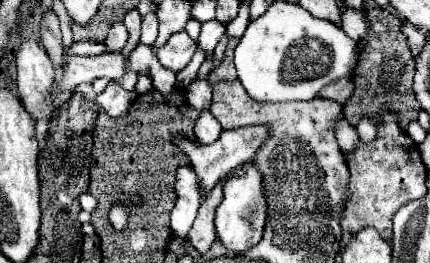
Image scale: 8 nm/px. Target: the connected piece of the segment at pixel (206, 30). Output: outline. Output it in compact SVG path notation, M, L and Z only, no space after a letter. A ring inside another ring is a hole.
M212 19L201 25L201 32L196 43L204 54L214 52L219 41L219 30L226 30L226 27L216 19Z

